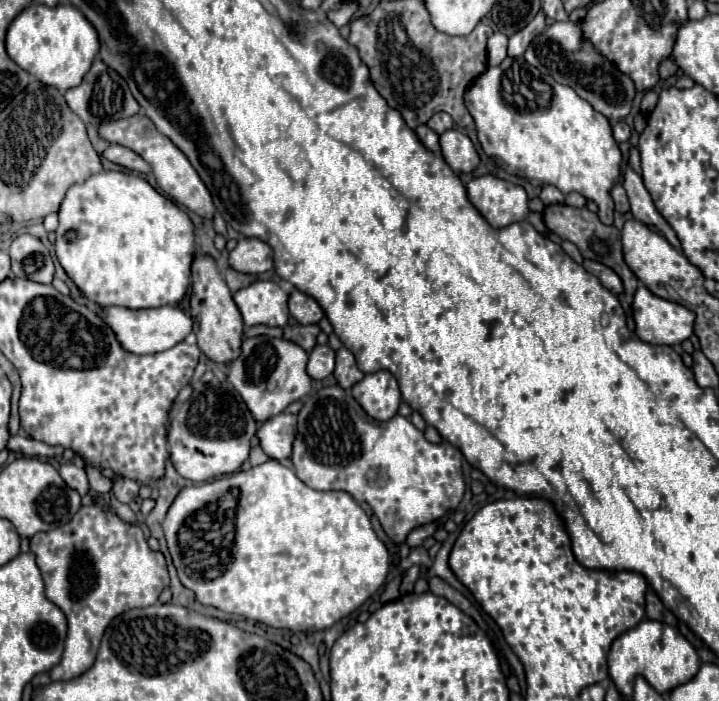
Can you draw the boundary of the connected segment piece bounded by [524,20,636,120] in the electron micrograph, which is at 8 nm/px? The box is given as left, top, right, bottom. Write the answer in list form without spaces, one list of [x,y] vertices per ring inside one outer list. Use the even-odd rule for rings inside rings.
[[[566,20],[566,22],[554,22],[552,26],[548,26],[540,36],[536,36],[530,46],[524,52],[524,60],[538,68],[542,74],[552,76],[554,80],[558,80],[560,84],[566,84],[570,88],[576,90],[578,96],[582,96],[586,102],[590,102],[590,106],[604,114],[608,120],[622,120],[628,116],[628,112],[632,110],[632,100],[636,96],[634,84],[632,80],[622,74],[616,66],[612,66],[610,70],[610,62],[600,56],[598,52],[594,54],[592,44],[580,42],[580,60],[578,60],[578,34],[582,34],[578,30],[580,26]],[[596,72],[596,76],[594,76]]]

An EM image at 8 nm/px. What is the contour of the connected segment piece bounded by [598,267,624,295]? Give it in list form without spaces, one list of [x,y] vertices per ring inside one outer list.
[[[606,267],[598,276],[602,285],[613,294],[619,295],[623,292],[623,284],[619,276],[610,268]]]

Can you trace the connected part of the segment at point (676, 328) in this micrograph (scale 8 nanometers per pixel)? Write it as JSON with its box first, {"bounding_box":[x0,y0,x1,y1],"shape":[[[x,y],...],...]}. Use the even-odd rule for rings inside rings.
{"bounding_box":[631,286,696,346],"shape":[[[640,286],[636,290],[631,311],[635,321],[634,333],[638,334],[638,338],[642,342],[674,346],[674,344],[682,344],[684,340],[688,340],[694,334],[694,318],[696,316],[692,314],[692,310],[688,310],[688,308],[676,304],[676,302],[664,300],[664,298],[656,296],[656,294],[652,294],[646,286]]]}

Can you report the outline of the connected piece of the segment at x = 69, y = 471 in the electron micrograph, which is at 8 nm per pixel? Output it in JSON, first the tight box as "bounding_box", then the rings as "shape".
{"bounding_box":[60,462,90,496],"shape":[[[66,462],[66,464],[60,466],[60,476],[80,496],[86,496],[90,492],[90,484],[88,484],[88,476],[86,476],[86,470],[84,468],[80,468],[80,466],[72,464],[72,462]]]}

